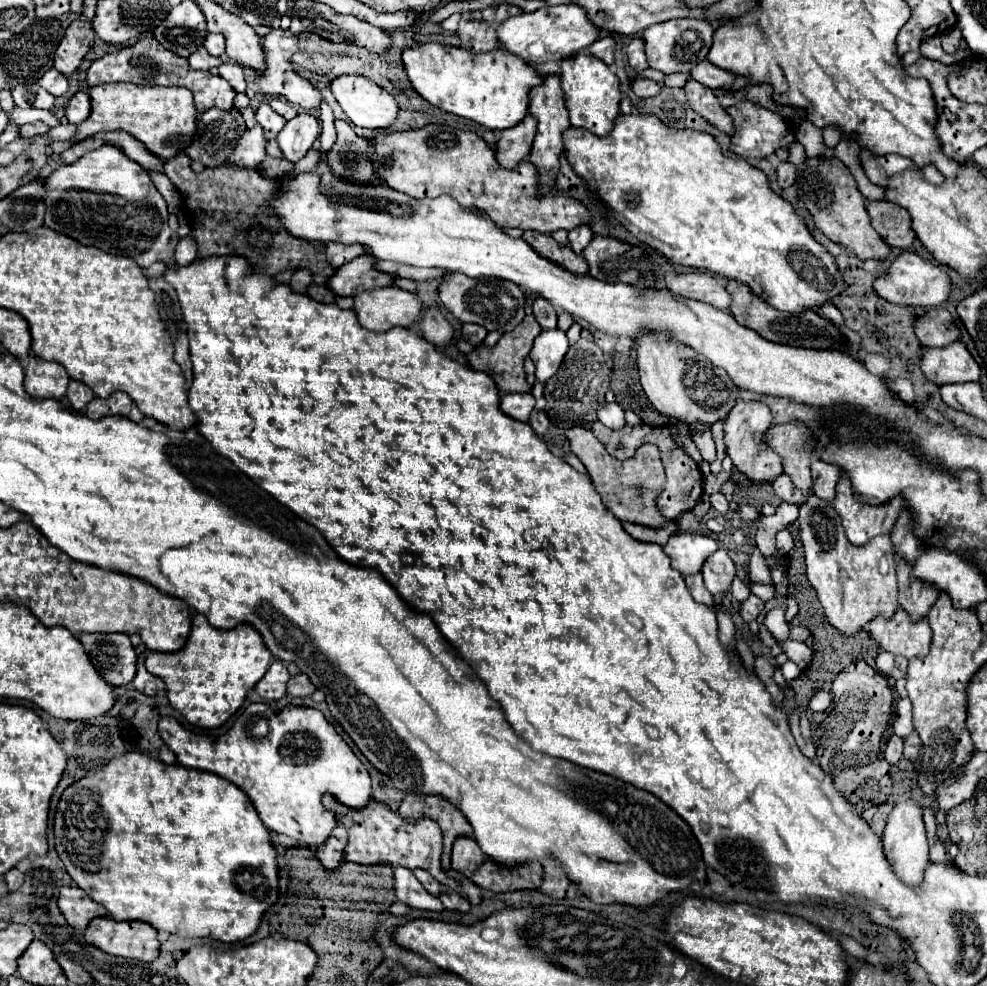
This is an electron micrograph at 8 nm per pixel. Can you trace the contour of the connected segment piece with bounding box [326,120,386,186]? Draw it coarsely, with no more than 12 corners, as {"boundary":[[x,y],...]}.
{"boundary":[[336,120],[328,166],[352,184],[386,184],[376,172],[368,138]]}

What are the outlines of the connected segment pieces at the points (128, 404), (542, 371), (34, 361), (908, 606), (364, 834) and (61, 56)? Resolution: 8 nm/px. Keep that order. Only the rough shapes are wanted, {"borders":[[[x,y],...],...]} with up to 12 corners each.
{"borders":[[[124,392],[94,398],[84,414],[92,420],[124,416],[138,424],[144,414]],[[542,330],[532,346],[536,380],[546,384],[570,344],[564,330]],[[30,352],[24,388],[32,398],[60,400],[66,368]],[[898,558],[898,602],[912,620],[928,614],[940,592]],[[370,798],[322,804],[348,830],[344,858],[424,868],[456,888],[440,866],[442,832],[430,818],[406,822]],[[78,18],[66,30],[54,68],[64,76],[78,70],[94,44],[94,28]]]}

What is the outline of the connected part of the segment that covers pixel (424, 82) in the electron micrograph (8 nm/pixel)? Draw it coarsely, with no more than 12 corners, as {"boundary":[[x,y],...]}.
{"boundary":[[428,42],[402,64],[424,100],[490,130],[542,84],[506,50]]}

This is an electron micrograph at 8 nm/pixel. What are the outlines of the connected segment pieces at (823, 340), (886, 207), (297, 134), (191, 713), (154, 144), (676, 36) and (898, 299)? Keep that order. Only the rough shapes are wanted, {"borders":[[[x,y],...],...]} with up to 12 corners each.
{"borders":[[[726,282],[736,322],[778,344],[846,350],[842,328],[806,308],[786,314]],[[868,202],[874,230],[892,248],[916,240],[912,218],[894,202]],[[310,112],[288,120],[276,138],[284,158],[298,162],[320,136]],[[254,626],[210,628],[148,652],[190,724],[218,728],[266,674]],[[90,88],[72,142],[124,130],[172,160],[196,136],[188,88]],[[668,20],[642,32],[650,68],[690,72],[706,58],[714,26]],[[900,254],[874,282],[894,304],[932,308],[948,300],[946,270]]]}

